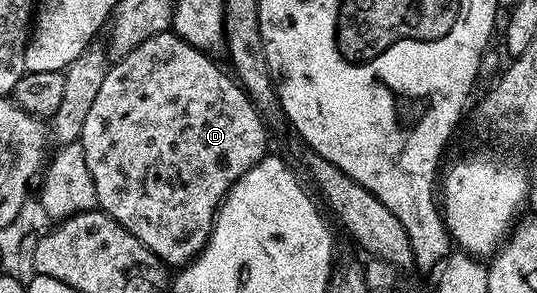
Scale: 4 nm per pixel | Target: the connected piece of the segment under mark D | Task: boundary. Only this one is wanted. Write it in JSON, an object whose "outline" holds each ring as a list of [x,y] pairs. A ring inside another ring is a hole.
{"outline":[[[171,29],[150,36],[148,40],[142,41],[140,45],[133,48],[127,56],[109,66],[102,87],[98,90],[98,97],[95,98],[94,105],[91,106],[90,113],[86,116],[85,124],[82,125],[78,140],[86,153],[86,169],[90,169],[90,177],[94,177],[94,193],[99,210],[106,212],[114,221],[118,221],[118,225],[122,225],[122,229],[126,229],[135,239],[142,241],[142,245],[146,245],[146,249],[153,251],[160,260],[168,265],[173,265],[172,263],[187,265],[199,255],[200,250],[208,244],[212,223],[216,219],[216,210],[228,196],[230,188],[270,151],[268,131],[264,128],[265,120],[256,110],[243,87],[227,70],[224,72],[211,59],[212,57],[211,54],[201,51],[199,47],[187,43],[182,36],[177,35]]]}

